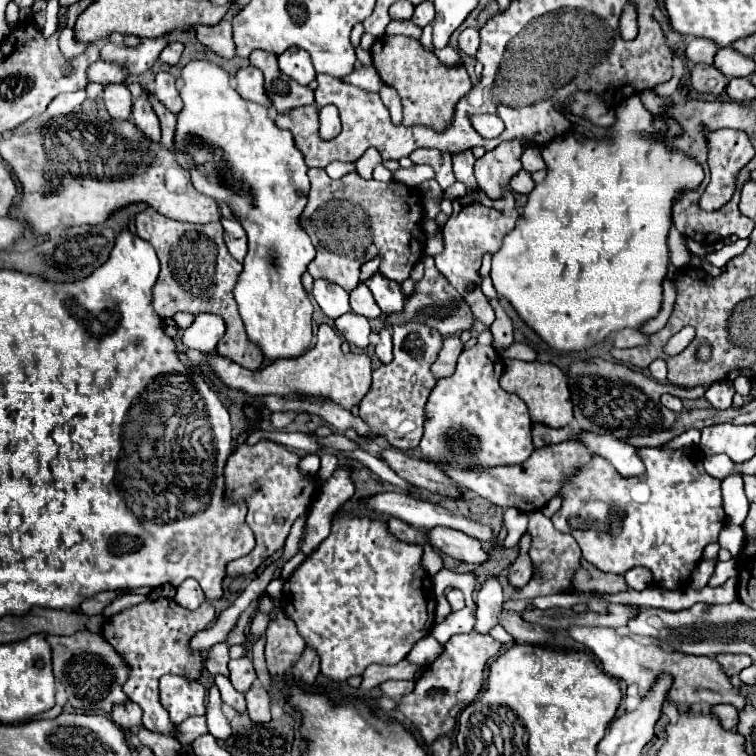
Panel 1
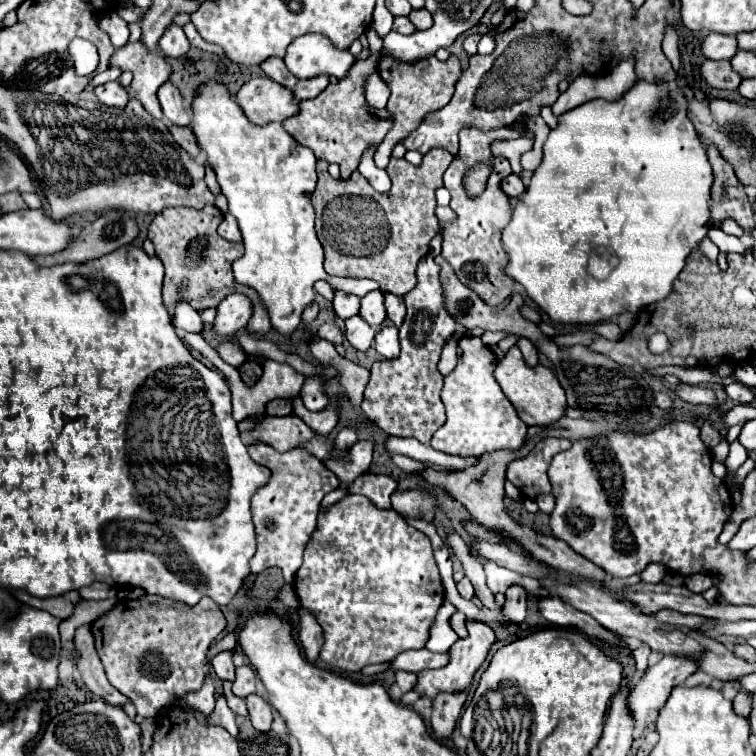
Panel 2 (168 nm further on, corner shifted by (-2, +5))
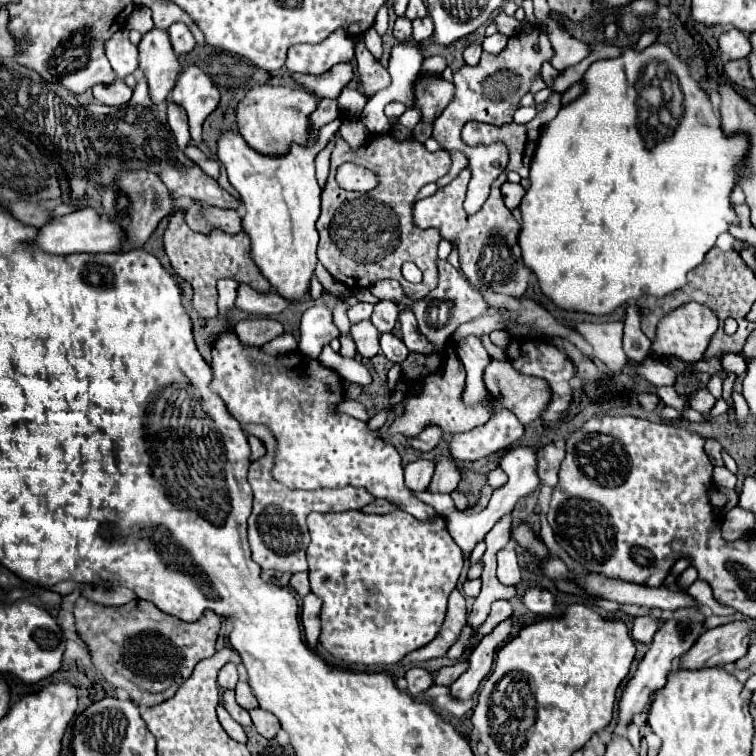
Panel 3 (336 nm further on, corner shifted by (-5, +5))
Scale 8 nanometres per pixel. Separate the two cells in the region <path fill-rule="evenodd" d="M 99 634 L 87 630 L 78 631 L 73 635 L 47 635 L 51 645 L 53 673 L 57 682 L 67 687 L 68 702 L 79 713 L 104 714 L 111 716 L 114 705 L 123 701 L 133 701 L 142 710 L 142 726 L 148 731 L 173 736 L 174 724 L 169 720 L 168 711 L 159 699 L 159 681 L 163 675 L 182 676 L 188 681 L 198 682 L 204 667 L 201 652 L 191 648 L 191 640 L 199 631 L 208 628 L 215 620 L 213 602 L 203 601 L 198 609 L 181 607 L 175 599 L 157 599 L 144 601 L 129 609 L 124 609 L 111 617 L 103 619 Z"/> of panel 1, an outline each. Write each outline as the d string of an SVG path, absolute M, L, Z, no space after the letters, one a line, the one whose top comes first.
M175 599L144 601L103 619L101 636L110 643L114 651L122 656L129 668L128 680L122 691L142 710L142 726L148 731L173 736L174 724L169 720L168 711L159 699L159 681L163 675L182 676L188 681L198 682L204 667L201 652L191 648L191 640L199 631L208 628L215 620L213 602L203 601L198 609L181 607Z
M87 630L73 635L47 635L51 645L53 673L57 682L67 687L68 702L79 713L104 714L111 716L114 705L129 701L122 686L128 680L129 668L101 634Z

